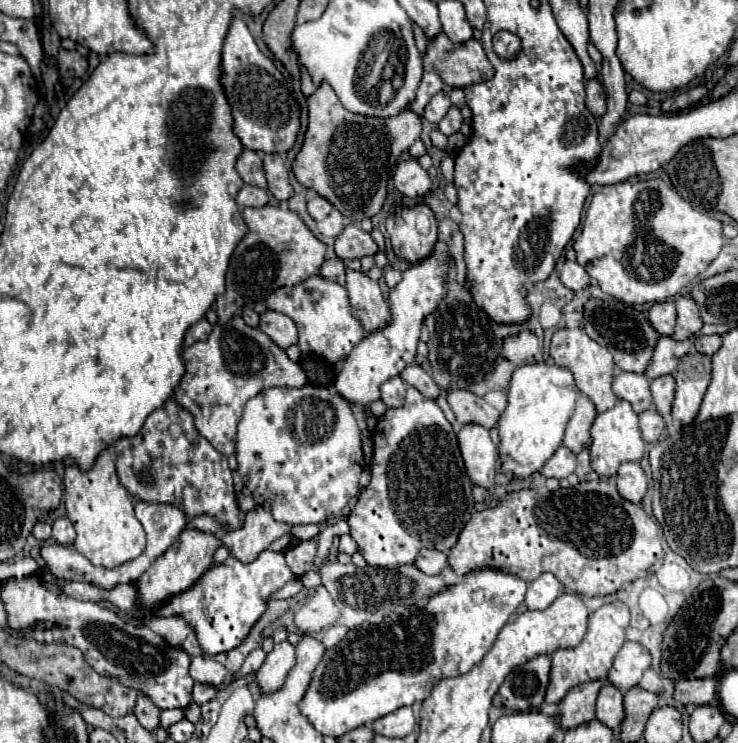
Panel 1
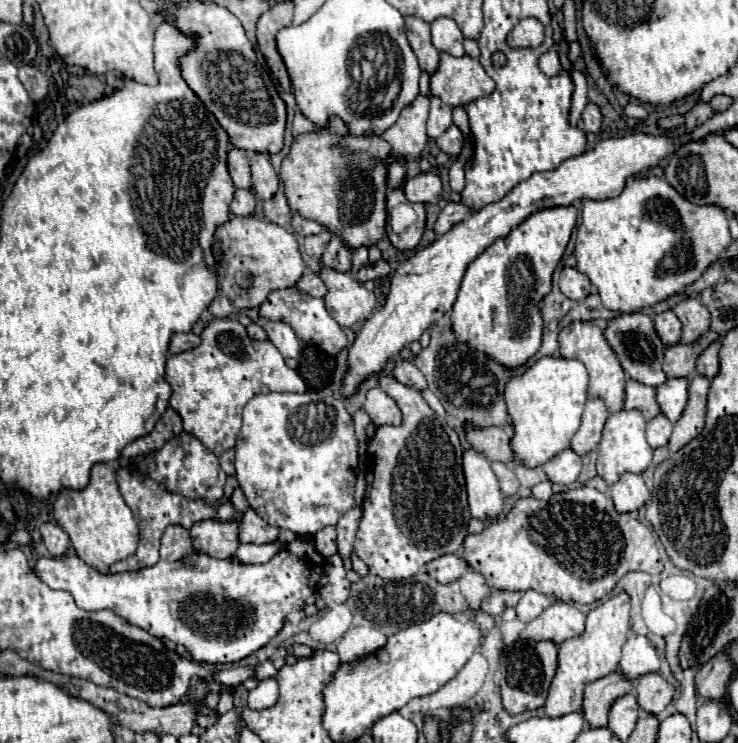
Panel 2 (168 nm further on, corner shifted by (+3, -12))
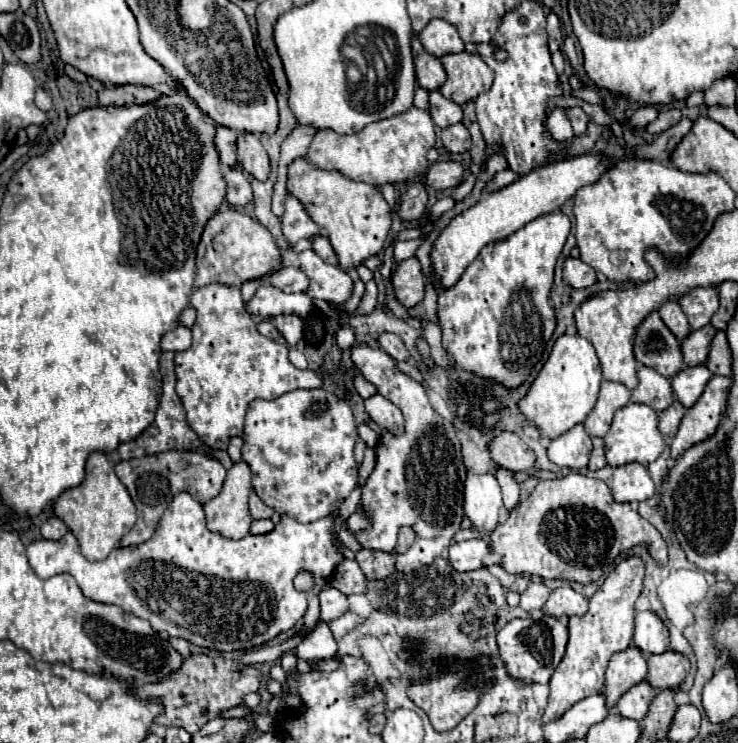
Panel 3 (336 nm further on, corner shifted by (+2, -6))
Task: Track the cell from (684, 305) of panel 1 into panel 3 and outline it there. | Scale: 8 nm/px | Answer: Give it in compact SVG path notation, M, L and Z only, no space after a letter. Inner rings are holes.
M695 288L679 300L679 306L685 312L691 328L699 330L709 324L711 316L717 312L719 292L717 288Z

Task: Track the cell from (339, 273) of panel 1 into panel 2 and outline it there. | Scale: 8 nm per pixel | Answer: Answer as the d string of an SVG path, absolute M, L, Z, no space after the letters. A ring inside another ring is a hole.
M312 272L304 274L302 280L298 280L296 286L298 286L298 290L302 290L310 296L316 296L316 298L324 298L328 294L328 288L326 288L324 280L318 274L312 274Z

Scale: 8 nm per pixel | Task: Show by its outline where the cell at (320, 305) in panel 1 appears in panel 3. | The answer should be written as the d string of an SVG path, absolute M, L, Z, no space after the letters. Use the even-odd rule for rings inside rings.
M263 284L255 290L253 298L245 302L249 314L275 318L279 314L297 314L305 318L313 310L313 298L305 292L301 294L285 294L271 284Z

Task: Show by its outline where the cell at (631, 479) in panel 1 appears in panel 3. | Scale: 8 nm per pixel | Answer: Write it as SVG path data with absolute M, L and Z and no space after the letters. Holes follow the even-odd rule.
M631 462L615 468L613 478L609 480L609 486L615 494L617 502L641 502L655 494L655 484L643 464Z

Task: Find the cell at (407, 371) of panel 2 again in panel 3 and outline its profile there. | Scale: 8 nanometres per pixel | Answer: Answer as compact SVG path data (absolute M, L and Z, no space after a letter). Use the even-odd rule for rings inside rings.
M381 332L379 338L377 338L377 342L395 360L407 360L409 352L407 352L407 348L405 348L405 344L403 344L403 340L399 336L395 336L391 332Z

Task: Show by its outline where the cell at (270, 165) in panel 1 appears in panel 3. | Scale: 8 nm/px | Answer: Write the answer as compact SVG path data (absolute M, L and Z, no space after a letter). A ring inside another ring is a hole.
M243 132L237 136L237 160L243 166L243 170L249 172L253 178L259 178L259 180L267 178L269 158L257 134Z

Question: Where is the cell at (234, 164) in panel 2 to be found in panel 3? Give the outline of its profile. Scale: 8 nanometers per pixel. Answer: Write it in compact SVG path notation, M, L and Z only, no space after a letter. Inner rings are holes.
M215 126L215 148L219 152L219 160L223 166L235 166L237 154L235 154L235 142L237 132L225 126Z

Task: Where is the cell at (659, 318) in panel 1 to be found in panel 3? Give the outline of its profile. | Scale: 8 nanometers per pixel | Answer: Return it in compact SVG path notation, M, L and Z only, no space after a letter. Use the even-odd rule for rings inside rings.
M667 302L667 304L663 304L661 310L659 310L659 314L661 314L663 322L667 324L667 328L669 328L679 340L683 340L683 338L689 336L691 326L689 326L687 316L683 314L683 310L681 310L681 306L679 306L677 302Z

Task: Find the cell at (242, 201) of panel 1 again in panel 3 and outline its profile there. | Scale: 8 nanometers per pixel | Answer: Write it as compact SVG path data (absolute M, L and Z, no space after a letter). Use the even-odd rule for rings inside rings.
M227 170L223 174L223 178L227 182L227 196L225 196L225 200L231 206L245 206L247 202L253 200L249 178L241 170Z

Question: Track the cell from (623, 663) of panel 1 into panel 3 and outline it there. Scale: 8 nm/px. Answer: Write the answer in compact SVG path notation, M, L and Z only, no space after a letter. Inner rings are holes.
M637 612L633 640L645 654L661 654L669 648L669 630L655 612Z

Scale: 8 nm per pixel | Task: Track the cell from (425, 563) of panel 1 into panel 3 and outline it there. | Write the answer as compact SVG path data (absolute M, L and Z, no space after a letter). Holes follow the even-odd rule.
M473 538L473 540L451 544L449 552L447 552L447 558L449 558L449 562L455 570L467 572L467 570L481 568L483 558L489 552L491 552L491 546L489 546L487 538Z

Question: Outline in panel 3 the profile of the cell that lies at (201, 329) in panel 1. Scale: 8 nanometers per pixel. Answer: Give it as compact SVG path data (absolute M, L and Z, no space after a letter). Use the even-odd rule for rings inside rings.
M177 326L175 330L163 334L161 338L161 350L187 350L191 346L191 330L185 326Z

